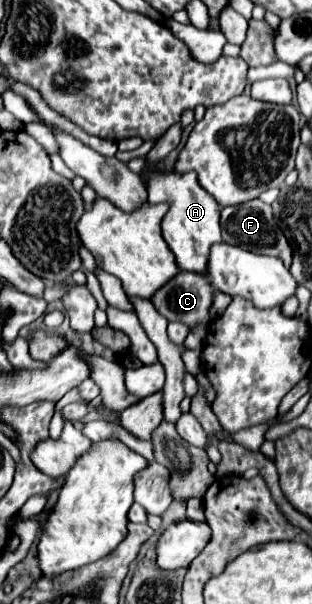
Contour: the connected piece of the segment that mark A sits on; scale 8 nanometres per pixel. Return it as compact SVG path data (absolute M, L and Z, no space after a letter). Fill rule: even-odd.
M147 156L133 158L127 164L135 174L143 174L149 178L149 204L159 204L159 202L169 202L169 210L163 216L163 236L165 242L169 244L171 252L177 258L177 266L181 270L191 270L191 272L201 272L205 274L205 262L209 256L209 248L215 242L221 242L221 232L219 232L219 204L213 200L209 192L201 188L197 182L195 172L161 172L155 168L153 162L147 160Z

